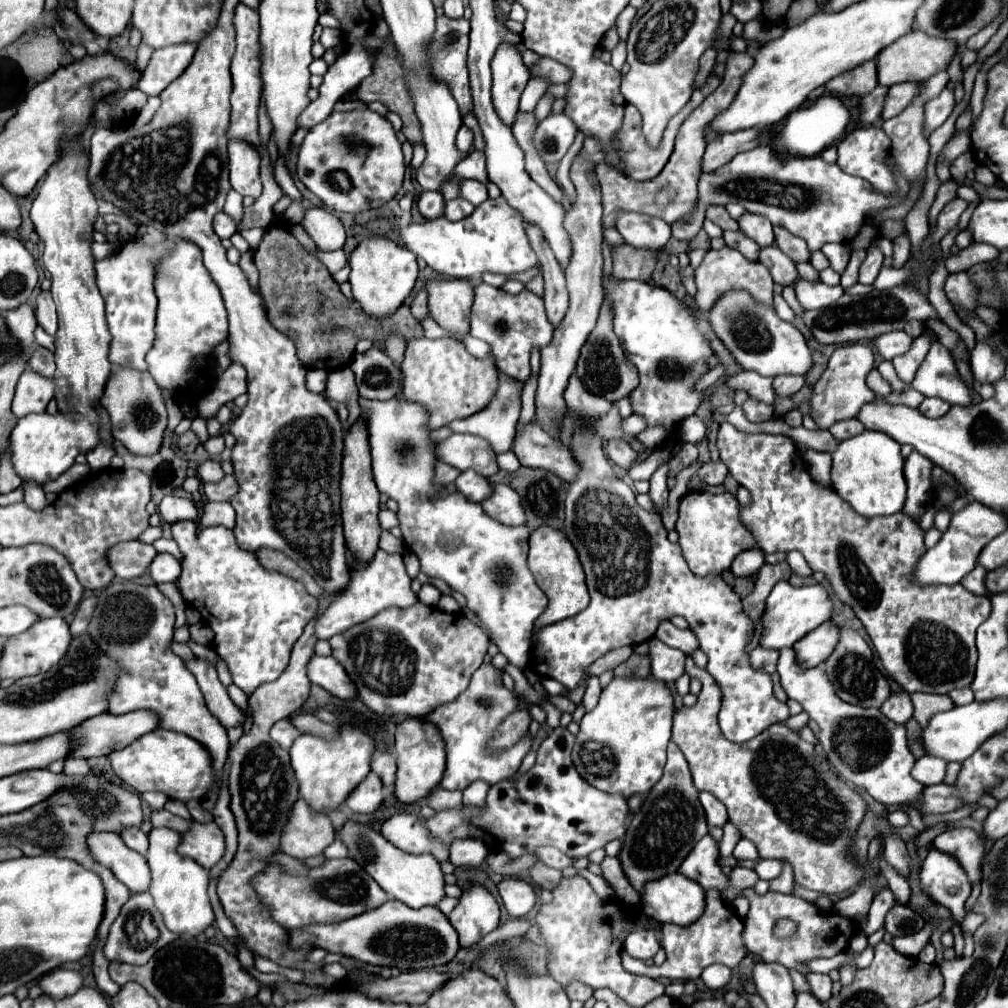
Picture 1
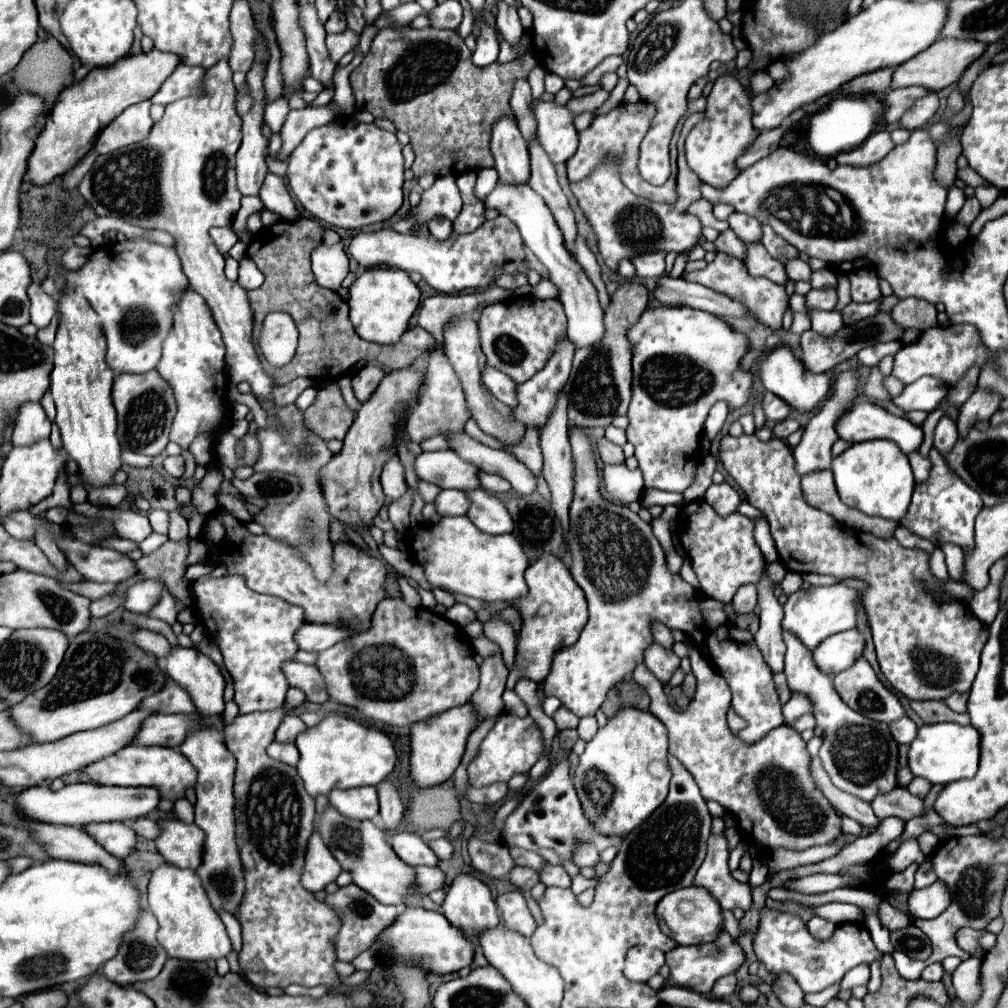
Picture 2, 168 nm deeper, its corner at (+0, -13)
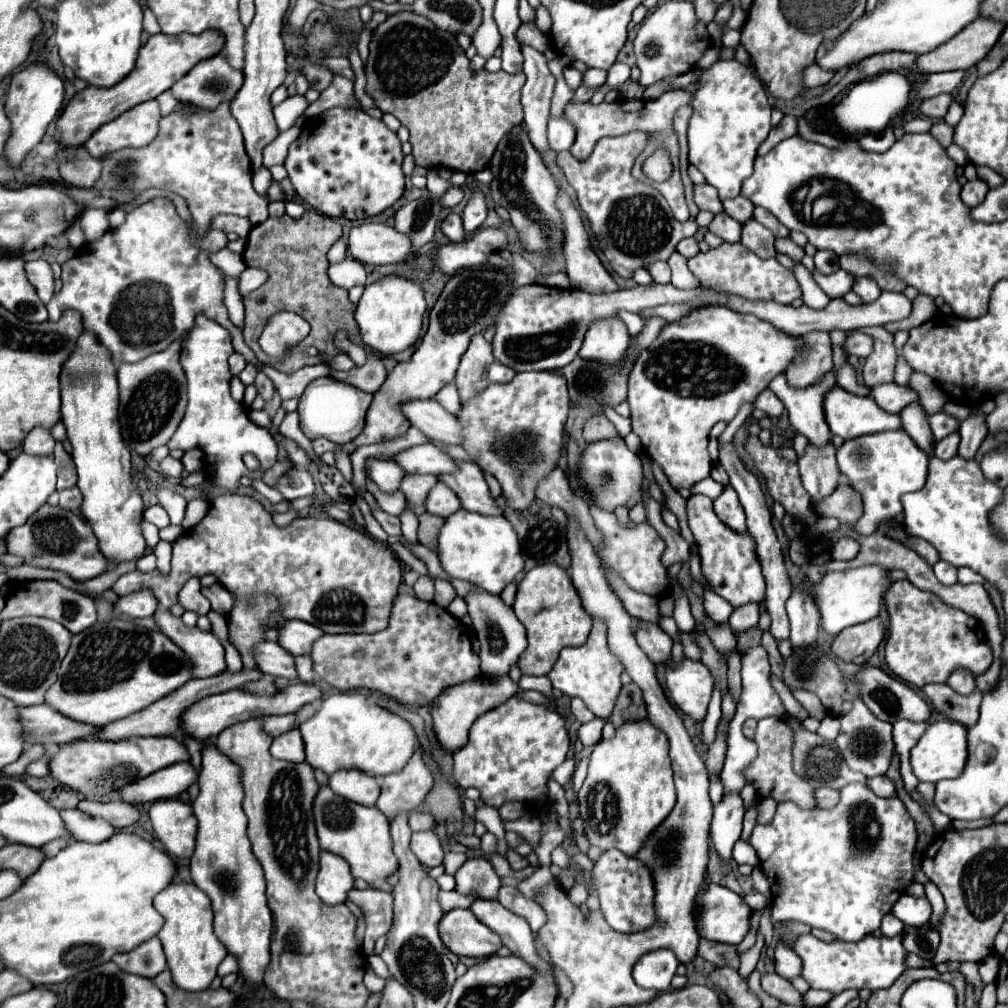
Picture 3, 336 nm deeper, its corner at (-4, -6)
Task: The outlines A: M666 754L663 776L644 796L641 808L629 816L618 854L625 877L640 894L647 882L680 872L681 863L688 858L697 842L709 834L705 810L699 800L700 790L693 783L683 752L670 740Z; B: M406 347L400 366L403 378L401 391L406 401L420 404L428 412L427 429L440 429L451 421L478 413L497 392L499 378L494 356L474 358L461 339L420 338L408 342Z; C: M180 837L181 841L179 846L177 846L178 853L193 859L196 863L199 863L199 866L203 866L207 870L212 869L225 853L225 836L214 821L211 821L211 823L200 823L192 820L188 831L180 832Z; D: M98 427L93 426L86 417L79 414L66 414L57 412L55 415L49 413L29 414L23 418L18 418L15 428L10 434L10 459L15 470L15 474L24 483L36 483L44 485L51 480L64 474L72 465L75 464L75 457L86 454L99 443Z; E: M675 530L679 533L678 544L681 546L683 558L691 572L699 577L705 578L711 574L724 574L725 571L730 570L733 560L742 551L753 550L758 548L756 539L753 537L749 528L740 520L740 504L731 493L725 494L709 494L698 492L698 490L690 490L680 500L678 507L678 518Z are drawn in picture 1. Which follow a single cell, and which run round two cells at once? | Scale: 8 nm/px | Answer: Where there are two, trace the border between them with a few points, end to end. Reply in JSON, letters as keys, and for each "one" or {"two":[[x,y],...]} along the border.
{"A":"one","B":"one","C":"one","D":"one","E":"one"}

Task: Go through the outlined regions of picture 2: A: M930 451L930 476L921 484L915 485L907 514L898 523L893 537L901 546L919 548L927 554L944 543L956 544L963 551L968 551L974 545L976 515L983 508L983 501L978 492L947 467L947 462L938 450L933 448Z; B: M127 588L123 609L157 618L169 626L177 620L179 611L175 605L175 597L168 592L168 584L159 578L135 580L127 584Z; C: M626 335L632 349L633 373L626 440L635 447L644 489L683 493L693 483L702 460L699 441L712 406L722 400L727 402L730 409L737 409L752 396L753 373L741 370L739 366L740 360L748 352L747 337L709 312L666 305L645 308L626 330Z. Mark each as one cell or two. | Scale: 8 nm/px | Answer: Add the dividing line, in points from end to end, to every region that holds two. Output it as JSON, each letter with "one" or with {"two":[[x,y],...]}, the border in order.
{"A":{"two":[[899,523],[910,531],[925,537],[936,546]]},"B":{"two":[[167,591],[161,595],[158,602],[145,614]]},"C":"one"}

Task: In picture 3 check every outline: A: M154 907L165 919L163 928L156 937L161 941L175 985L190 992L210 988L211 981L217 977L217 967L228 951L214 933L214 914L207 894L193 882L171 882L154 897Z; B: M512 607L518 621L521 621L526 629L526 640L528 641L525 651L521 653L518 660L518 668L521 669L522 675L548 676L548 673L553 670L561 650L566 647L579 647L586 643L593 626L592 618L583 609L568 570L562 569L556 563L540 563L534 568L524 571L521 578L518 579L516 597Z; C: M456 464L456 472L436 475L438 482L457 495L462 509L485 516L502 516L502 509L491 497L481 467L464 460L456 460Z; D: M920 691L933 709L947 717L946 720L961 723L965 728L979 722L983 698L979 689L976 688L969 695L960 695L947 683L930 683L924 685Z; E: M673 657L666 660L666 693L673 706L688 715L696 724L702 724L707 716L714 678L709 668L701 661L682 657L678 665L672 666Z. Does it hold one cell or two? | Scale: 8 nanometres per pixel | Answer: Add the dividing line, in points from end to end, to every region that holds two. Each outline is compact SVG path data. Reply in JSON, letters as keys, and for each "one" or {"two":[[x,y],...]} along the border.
{"A":"one","B":"one","C":"one","D":"one","E":"one"}

